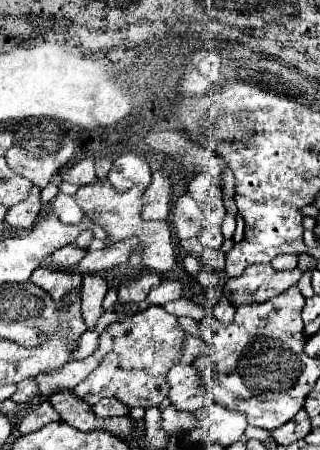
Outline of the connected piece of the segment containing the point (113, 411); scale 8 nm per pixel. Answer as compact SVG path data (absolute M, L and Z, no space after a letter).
M105 397L105 399L101 399L101 401L93 407L93 411L95 411L97 417L103 417L103 419L107 419L107 417L127 417L127 415L129 415L129 407L123 405L123 403L121 403L119 399L115 399L115 397Z

